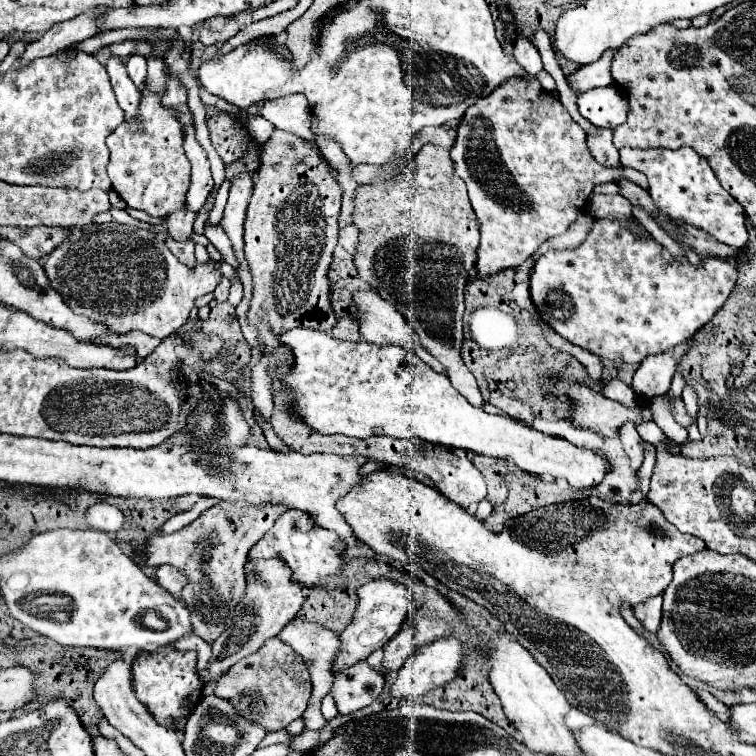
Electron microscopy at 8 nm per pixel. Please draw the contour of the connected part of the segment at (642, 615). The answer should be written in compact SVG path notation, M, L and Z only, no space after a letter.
M655 596L655 598L649 598L647 602L643 604L637 604L633 608L635 616L645 624L645 628L649 632L657 632L659 624L661 624L661 596Z

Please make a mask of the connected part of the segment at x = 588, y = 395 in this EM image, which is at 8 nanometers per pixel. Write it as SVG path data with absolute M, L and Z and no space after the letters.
M573 384L567 394L575 402L571 422L575 426L589 428L601 436L617 436L619 426L629 420L635 424L639 424L643 420L651 420L649 404L643 404L643 400L641 400L639 408L633 410L633 408L613 402L613 400L601 396L599 392L593 392L591 388L579 386L579 384Z

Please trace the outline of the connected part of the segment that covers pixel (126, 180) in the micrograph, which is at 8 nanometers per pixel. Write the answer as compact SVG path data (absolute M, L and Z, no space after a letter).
M127 40L105 46L95 57L104 66L112 55L126 57L133 54L145 56L147 60L147 80L137 108L137 118L133 122L123 122L115 132L107 136L107 146L111 150L111 162L107 166L113 190L137 210L143 210L153 216L167 216L183 208L185 194L189 188L191 164L183 150L185 128L179 120L177 110L163 106L161 98L167 86L169 76L165 74L165 62L155 54L149 40Z

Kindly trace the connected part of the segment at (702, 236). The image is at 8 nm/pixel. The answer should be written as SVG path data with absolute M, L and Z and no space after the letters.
M689 228L689 234L687 234L685 242L691 244L701 258L709 258L709 256L715 256L715 258L727 258L727 256L745 258L743 254L739 254L739 252L733 250L733 248L729 248L727 244L721 244L719 240L715 240L713 236L709 236L709 234L707 234L705 230L701 230L701 228Z

